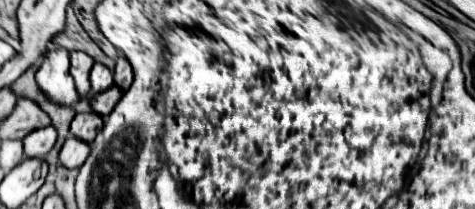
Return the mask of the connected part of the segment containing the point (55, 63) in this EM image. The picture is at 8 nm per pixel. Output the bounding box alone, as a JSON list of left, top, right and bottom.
[36,47,80,107]

